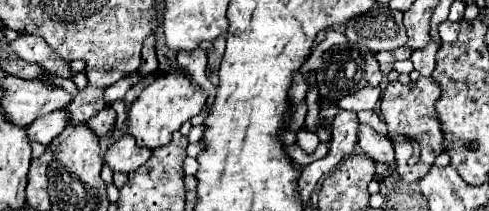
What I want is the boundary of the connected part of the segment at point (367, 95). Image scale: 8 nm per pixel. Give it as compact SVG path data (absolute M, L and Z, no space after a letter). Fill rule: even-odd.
M365 87L353 95L347 95L343 99L339 99L337 107L339 109L347 109L347 111L361 111L361 109L373 109L375 103L381 97L381 89L379 87Z

